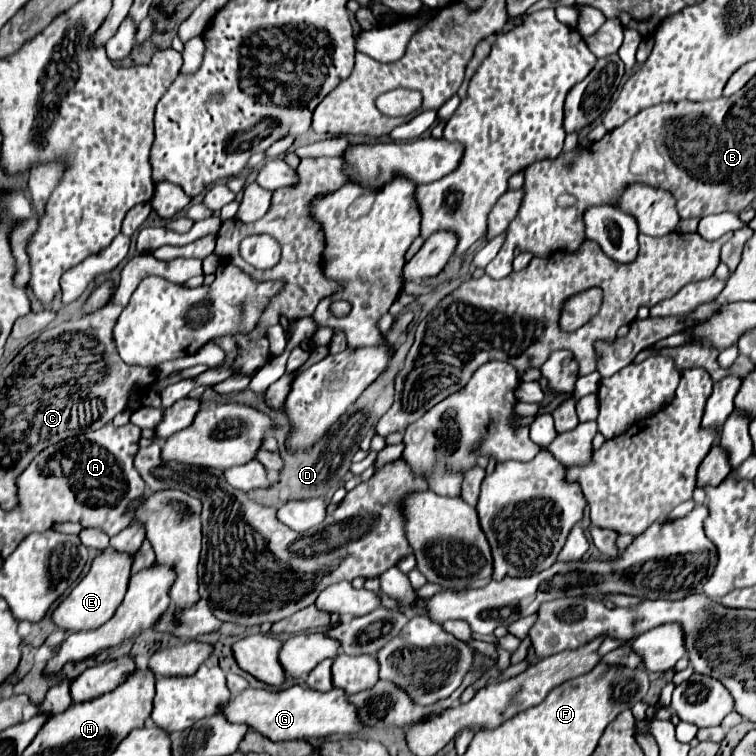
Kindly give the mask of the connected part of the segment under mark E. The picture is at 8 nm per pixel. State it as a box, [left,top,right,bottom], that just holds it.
[51,552,133,632]

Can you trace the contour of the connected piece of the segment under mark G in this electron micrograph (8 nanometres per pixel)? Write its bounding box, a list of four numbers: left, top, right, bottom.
[221,686,367,740]

